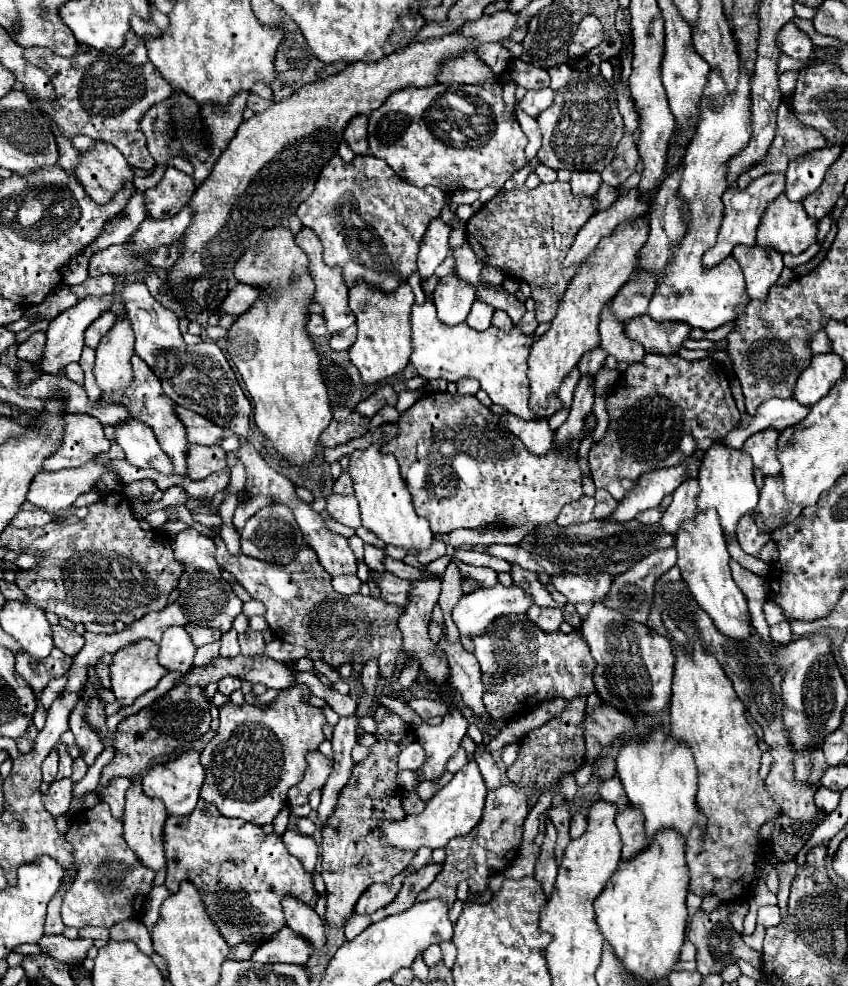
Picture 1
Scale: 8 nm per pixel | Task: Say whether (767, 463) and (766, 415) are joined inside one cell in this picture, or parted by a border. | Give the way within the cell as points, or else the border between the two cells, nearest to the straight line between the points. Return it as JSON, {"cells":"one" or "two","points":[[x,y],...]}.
{"cells":"two","points":[[740,450],[743,447],[743,444],[751,436],[754,436],[755,434],[762,432],[763,430],[773,429],[779,431]]}

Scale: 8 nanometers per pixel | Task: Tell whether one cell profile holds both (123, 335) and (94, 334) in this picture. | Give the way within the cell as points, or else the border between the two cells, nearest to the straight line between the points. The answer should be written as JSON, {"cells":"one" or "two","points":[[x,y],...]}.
{"cells":"two","points":[[96,349],[99,342],[102,342],[103,336],[106,336],[107,332],[110,332],[111,328],[114,328],[115,324],[123,316]]}

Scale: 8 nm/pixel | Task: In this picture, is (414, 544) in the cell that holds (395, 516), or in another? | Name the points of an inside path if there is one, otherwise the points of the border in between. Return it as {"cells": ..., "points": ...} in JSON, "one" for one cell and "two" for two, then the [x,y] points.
{"cells":"one","points":[[416,535]]}

